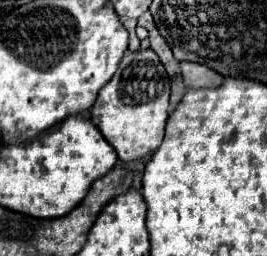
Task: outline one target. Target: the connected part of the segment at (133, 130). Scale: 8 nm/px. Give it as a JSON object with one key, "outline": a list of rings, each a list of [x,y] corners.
{"outline":[[[139,49],[135,53],[125,53],[111,81],[99,91],[91,107],[91,121],[113,145],[121,161],[143,159],[157,151],[169,115],[169,89],[171,79],[157,59],[157,53],[153,49]]]}

